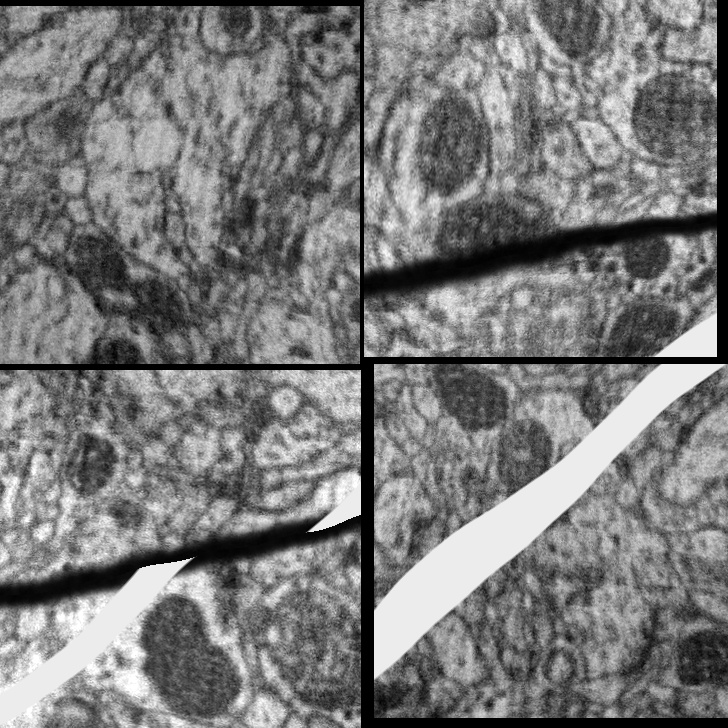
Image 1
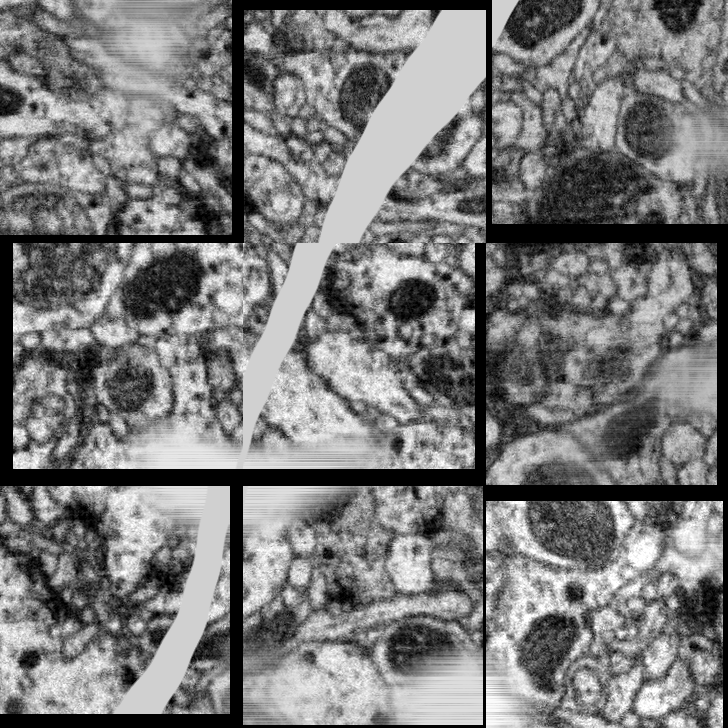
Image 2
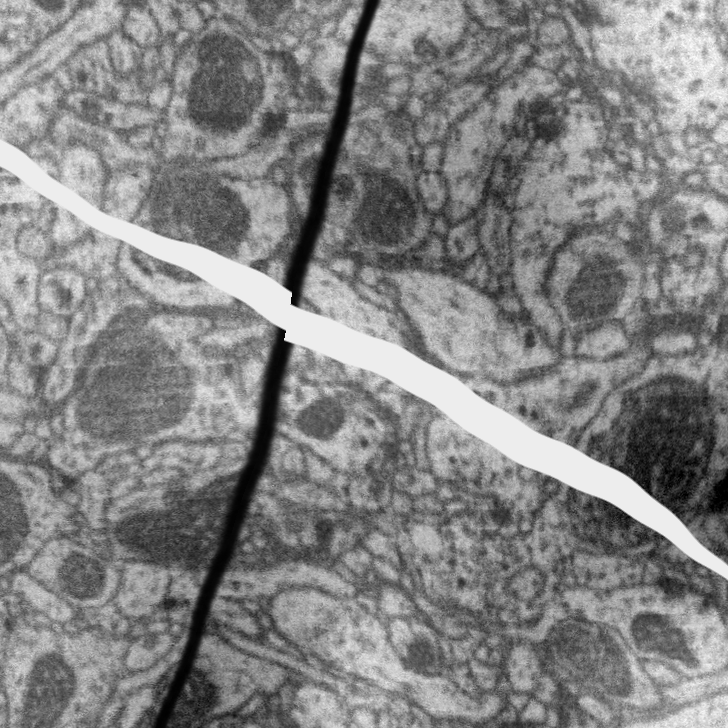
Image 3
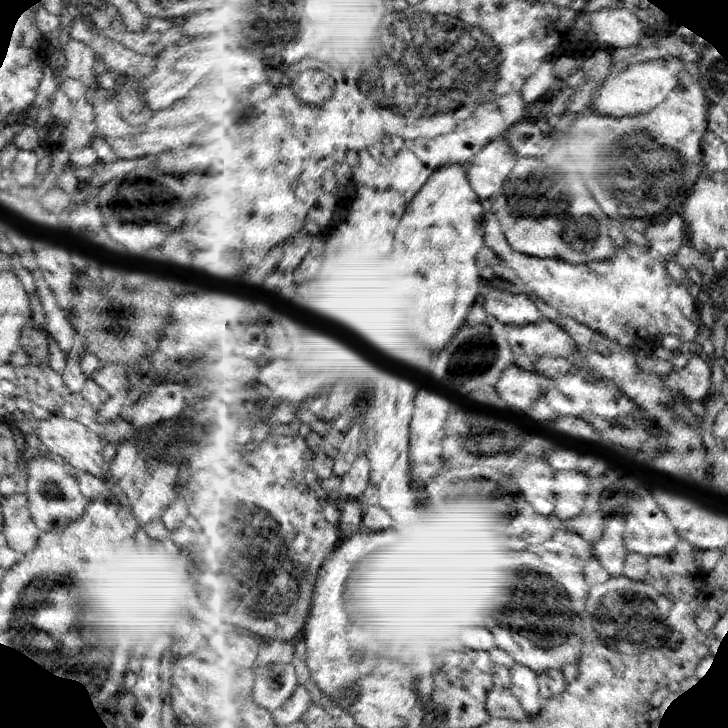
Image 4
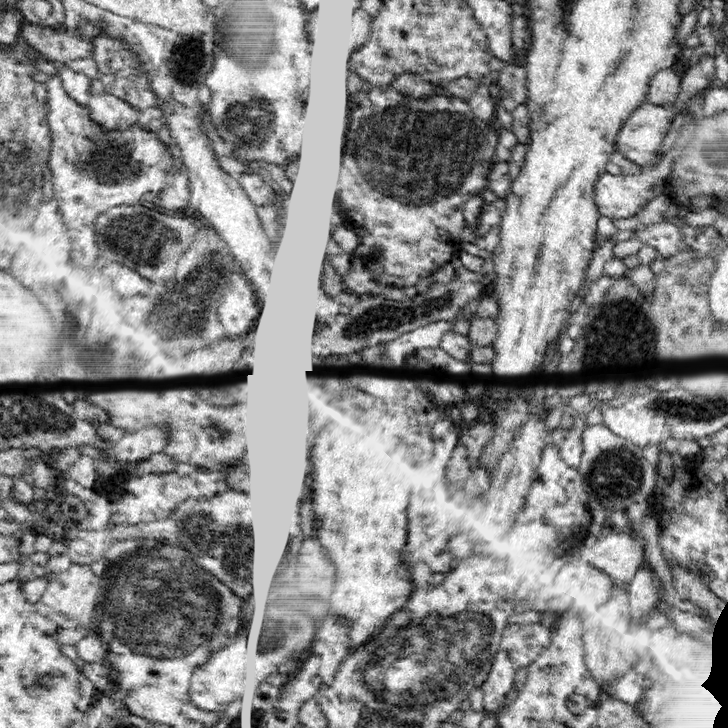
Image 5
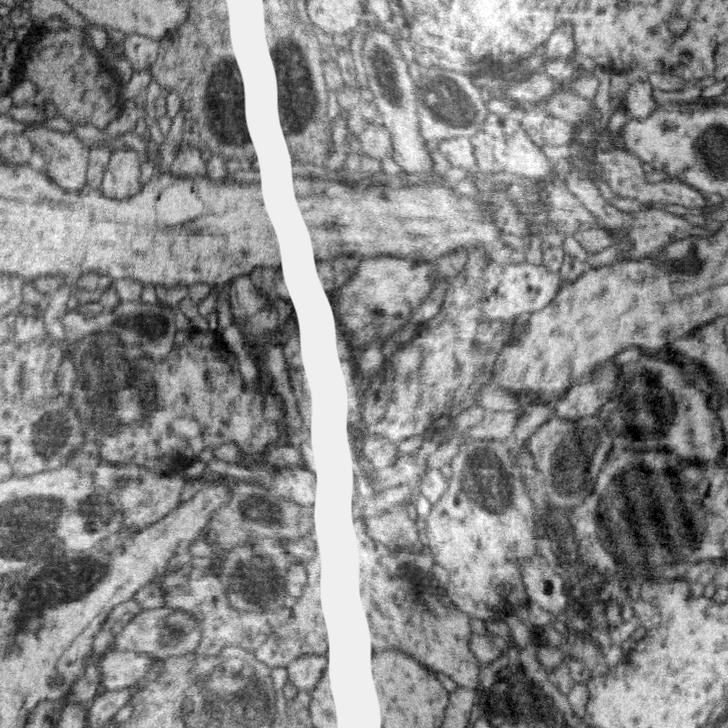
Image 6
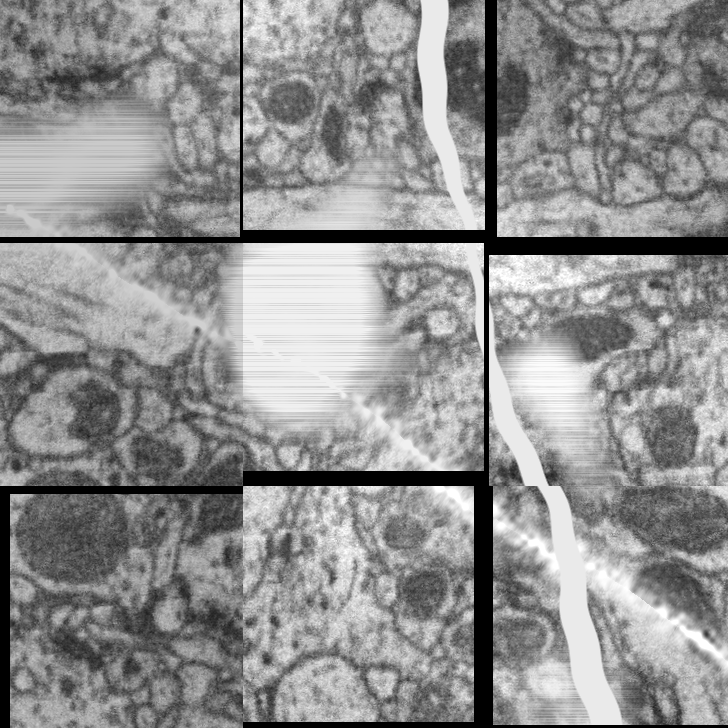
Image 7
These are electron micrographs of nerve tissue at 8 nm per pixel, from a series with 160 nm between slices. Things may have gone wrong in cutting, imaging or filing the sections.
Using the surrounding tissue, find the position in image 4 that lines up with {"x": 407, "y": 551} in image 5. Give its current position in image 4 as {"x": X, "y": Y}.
{"x": 409, "y": 175}

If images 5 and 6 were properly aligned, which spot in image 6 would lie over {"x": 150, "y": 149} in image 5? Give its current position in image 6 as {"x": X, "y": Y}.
{"x": 163, "y": 585}

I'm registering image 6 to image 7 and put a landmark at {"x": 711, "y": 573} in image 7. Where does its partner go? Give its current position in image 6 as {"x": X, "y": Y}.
{"x": 8, "y": 577}

